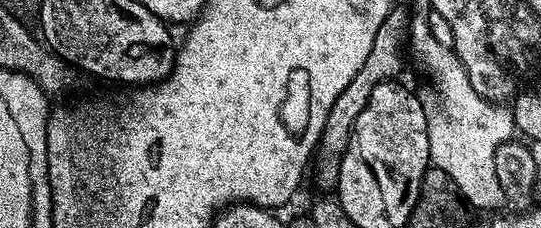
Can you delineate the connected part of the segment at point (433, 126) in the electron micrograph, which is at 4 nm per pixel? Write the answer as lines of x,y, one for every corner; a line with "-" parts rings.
414,20
411,25
411,45
417,52
417,57
429,68
429,73
433,76
433,85
437,88
437,93
441,98
437,105
429,105
427,112
427,139
429,140
429,159
436,168
447,171
451,179
459,187
461,196
474,210
493,209
489,211
501,211
506,208
507,202
504,191
499,185
498,176
495,173
495,153
496,149
512,138
515,133
513,114
504,104
488,101
485,97
471,87
471,79
467,79
467,71
456,53
448,44
445,45
424,25
423,22

